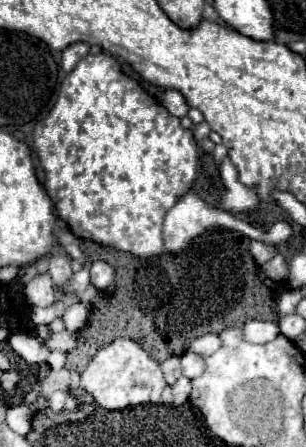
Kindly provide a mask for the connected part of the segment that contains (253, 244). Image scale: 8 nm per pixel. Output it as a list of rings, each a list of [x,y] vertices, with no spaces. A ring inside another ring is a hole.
[[[254,240],[250,241],[250,251],[259,266],[272,259],[277,253],[274,246],[269,246]]]

